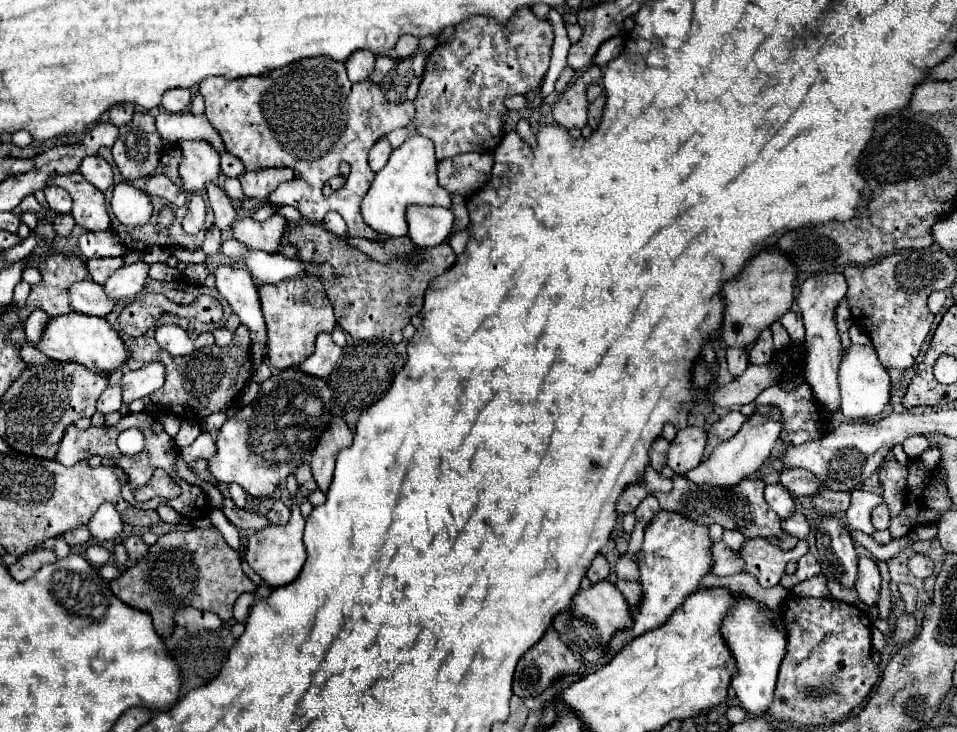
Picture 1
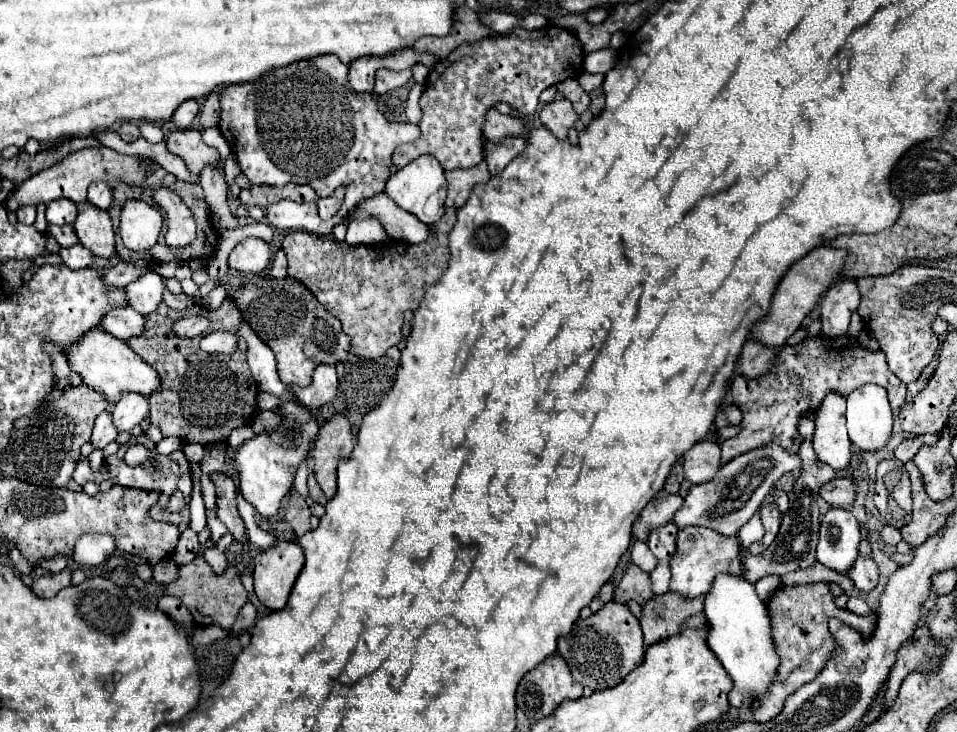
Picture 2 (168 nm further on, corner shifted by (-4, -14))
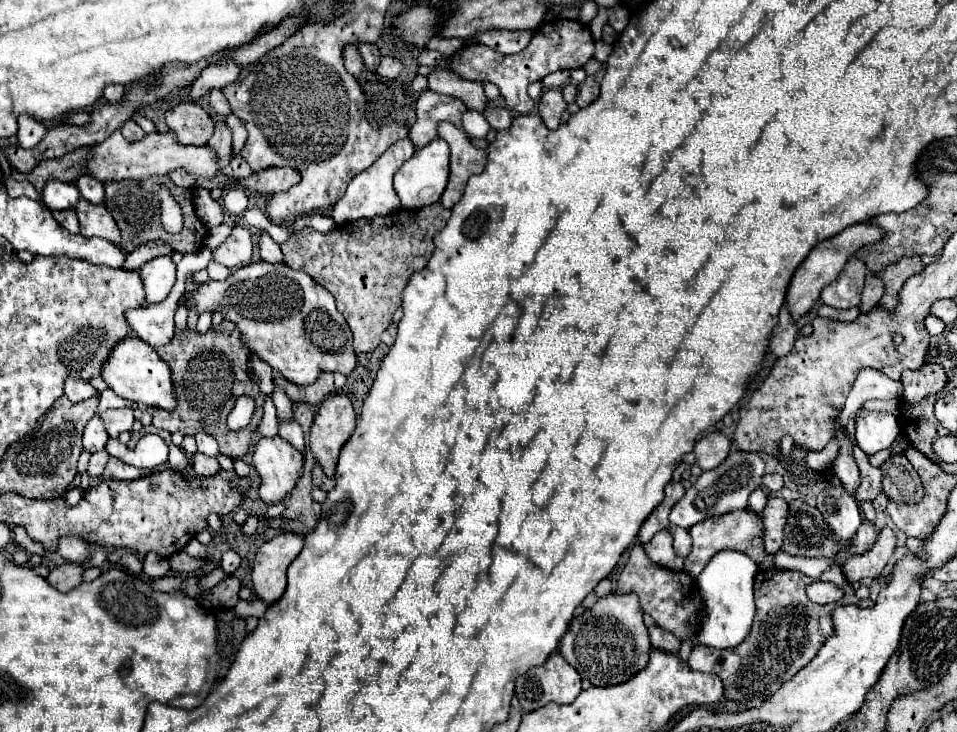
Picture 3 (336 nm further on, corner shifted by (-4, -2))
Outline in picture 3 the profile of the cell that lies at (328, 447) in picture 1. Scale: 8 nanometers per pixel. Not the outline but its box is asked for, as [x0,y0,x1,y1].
[310,394,356,478]

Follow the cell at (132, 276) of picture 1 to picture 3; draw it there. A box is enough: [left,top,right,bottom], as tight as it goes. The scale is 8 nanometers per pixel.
[138,256,176,302]

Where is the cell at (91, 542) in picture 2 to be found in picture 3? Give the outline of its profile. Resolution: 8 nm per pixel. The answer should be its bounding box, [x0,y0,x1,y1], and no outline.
[58,536,90,564]

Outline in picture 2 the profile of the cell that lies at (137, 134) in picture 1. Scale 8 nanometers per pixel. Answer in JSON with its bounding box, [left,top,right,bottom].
[142,166,176,188]

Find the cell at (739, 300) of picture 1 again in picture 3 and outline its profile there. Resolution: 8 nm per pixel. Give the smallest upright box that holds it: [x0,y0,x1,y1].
[784,224,882,320]

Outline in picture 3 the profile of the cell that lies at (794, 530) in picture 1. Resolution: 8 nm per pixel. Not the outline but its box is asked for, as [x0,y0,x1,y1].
[782,500,848,558]

